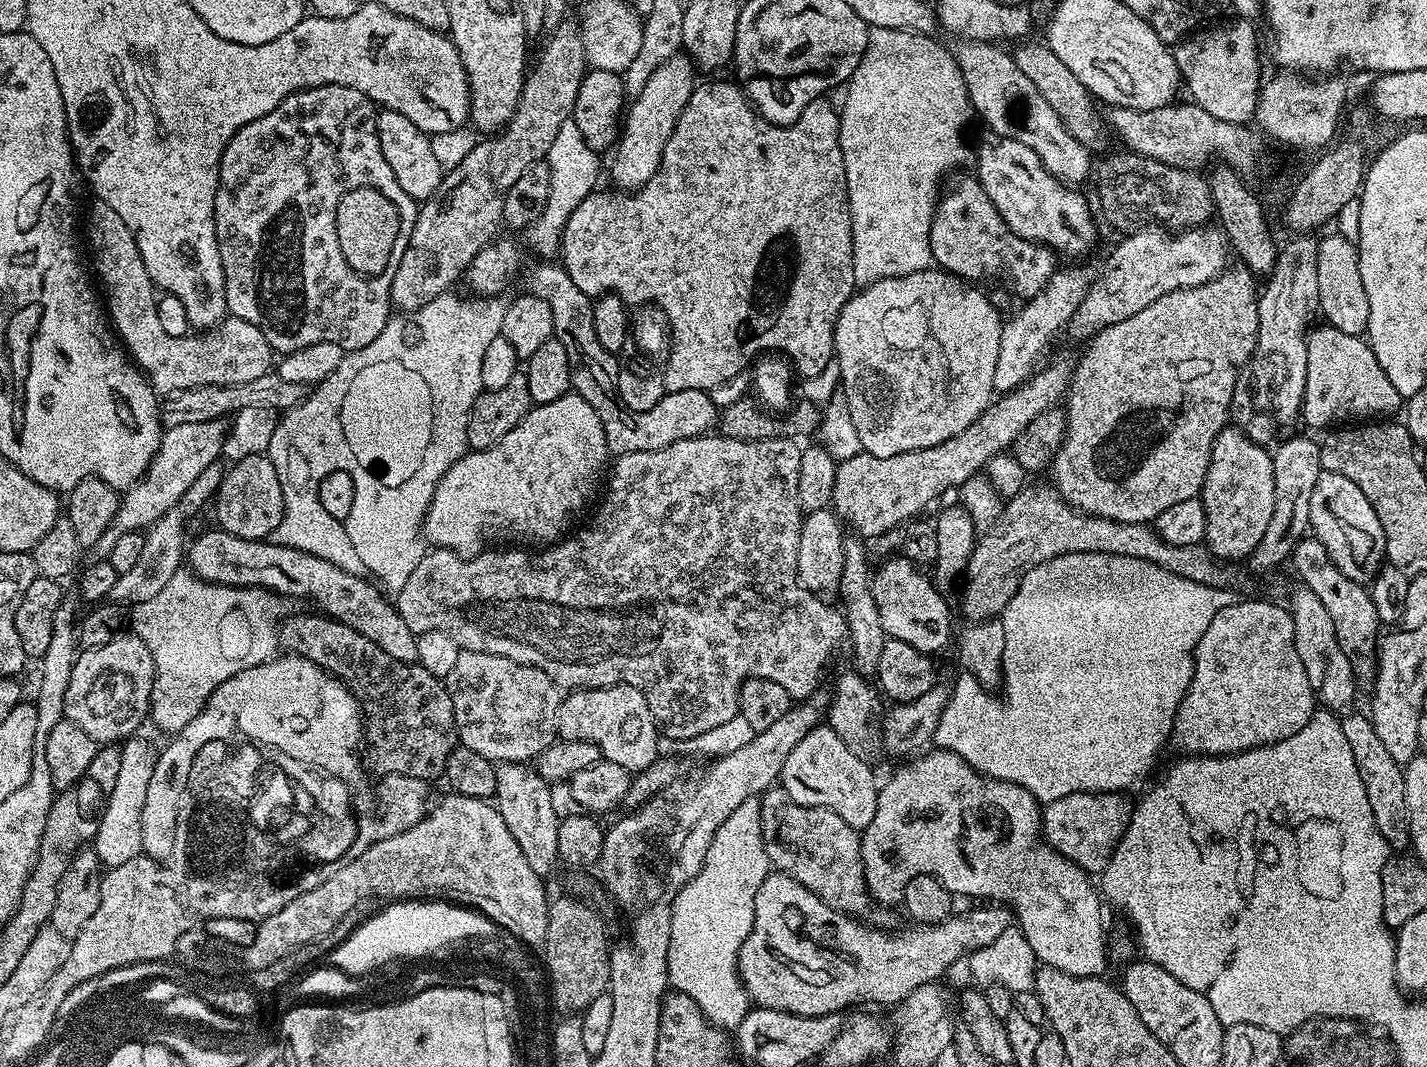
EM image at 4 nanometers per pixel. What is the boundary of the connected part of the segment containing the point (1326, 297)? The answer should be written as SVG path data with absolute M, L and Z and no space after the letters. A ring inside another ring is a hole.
M1332 234L1316 245L1318 250L1317 276L1318 298L1320 299L1319 315L1333 328L1342 330L1342 334L1364 336L1370 322L1370 301L1366 298L1366 286L1362 286L1360 269L1360 251L1355 243L1339 234Z

